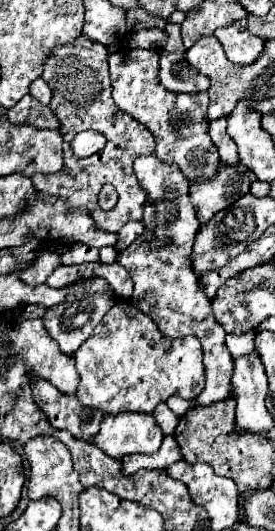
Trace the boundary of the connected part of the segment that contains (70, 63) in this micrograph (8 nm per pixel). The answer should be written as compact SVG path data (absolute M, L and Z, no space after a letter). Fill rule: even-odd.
M80 35L74 43L58 47L54 55L46 59L46 69L42 77L48 81L54 95L50 101L50 109L54 111L60 123L60 133L64 137L64 167L54 175L34 175L32 185L40 191L48 191L50 195L66 197L72 209L90 209L98 229L116 233L128 221L142 219L146 193L142 193L142 187L134 177L132 165L136 157L152 153L156 143L152 133L142 123L138 123L134 117L116 107L112 99L106 55L108 49L104 45L92 43ZM86 129L100 131L106 137L106 147L82 159L72 153L70 139L74 139L76 133ZM106 183L112 183L118 191L118 203L112 211L102 211L98 207L98 193Z

